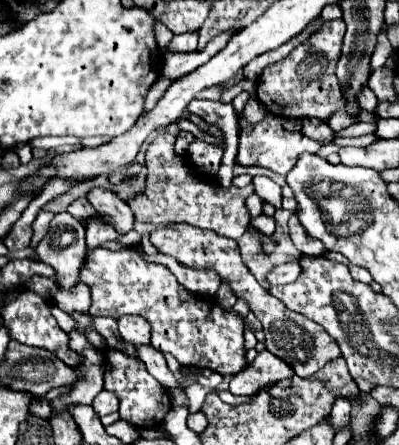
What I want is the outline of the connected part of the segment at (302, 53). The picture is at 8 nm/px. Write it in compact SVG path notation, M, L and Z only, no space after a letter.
M342 20L324 22L320 30L316 30L306 44L296 46L284 60L274 62L264 68L256 96L268 108L270 114L282 118L318 118L328 120L338 108L346 104L340 82L336 78L336 62L342 54L342 38L346 32L346 24Z

